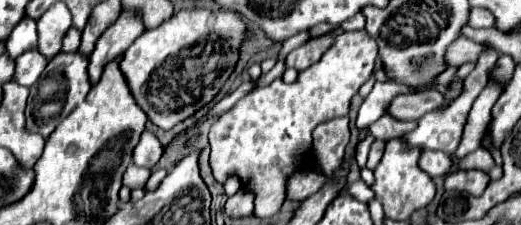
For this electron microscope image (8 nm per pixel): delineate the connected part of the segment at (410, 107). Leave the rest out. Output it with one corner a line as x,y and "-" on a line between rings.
426,90
416,94
400,94
392,100
392,104
386,108
386,114
398,118
398,120
420,120
424,114
434,112
442,104
440,92

